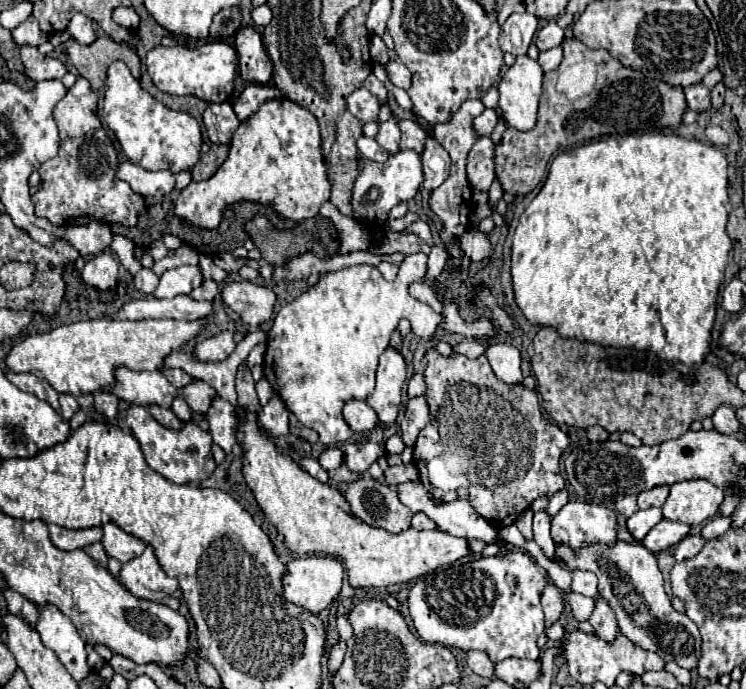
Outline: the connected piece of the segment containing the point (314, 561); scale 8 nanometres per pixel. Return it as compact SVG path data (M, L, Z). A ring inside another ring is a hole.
M313 554L305 558L295 558L287 564L287 572L283 576L283 596L287 602L293 602L295 606L301 606L311 614L319 614L341 592L341 580L343 580L343 566L333 556Z

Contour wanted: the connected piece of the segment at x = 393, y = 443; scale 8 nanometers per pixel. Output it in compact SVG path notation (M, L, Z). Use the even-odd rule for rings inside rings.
M399 434L389 436L389 438L385 440L385 450L387 450L387 454L401 454L403 448L405 448L405 444L403 444L403 440L401 440Z

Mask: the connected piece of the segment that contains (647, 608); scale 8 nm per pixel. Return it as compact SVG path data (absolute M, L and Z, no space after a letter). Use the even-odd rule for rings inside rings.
M617 540L613 548L609 546L589 546L581 554L557 546L555 560L561 562L567 570L591 570L599 578L599 594L613 608L619 630L643 650L659 654L665 662L675 660L681 668L697 668L697 658L701 656L701 636L697 626L689 620L687 614L673 610L669 596L663 590L663 576L657 568L653 552L641 544L627 544Z

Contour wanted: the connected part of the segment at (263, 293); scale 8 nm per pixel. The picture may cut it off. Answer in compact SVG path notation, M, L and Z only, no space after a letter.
M247 280L231 282L223 286L221 298L249 326L261 326L273 316L275 292L269 286L259 286Z

